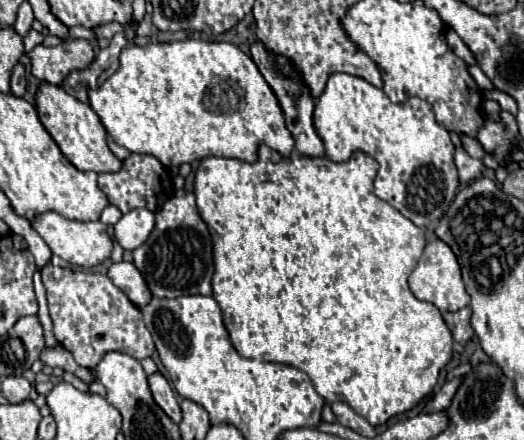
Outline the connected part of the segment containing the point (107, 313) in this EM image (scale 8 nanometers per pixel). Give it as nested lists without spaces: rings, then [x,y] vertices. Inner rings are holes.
[[[48,263],[42,269],[50,317],[54,323],[54,337],[70,351],[78,365],[94,369],[108,351],[124,351],[134,359],[144,359],[154,353],[152,335],[142,321],[142,313],[130,299],[102,273],[72,271]]]

